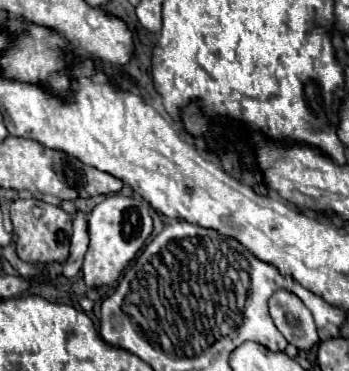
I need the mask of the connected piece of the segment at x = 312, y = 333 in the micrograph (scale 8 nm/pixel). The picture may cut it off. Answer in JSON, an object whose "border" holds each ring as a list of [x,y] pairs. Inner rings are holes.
{"border":[[[285,289],[275,291],[269,299],[269,313],[283,337],[297,349],[311,349],[319,341],[313,315],[297,295]]]}

